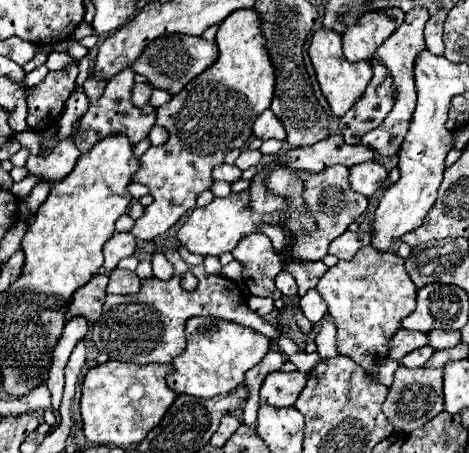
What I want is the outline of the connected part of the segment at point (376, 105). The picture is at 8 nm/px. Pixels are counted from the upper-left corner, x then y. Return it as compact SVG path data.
M372 60L374 76L360 100L340 118L340 132L346 144L360 144L360 138L376 128L392 110L392 76L384 64Z

